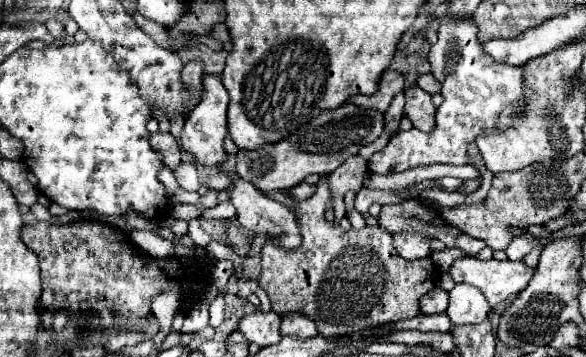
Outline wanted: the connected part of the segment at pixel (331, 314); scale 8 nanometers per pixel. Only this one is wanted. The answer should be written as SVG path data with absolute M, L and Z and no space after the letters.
M327 176L317 184L317 190L307 200L297 200L297 220L303 234L299 250L285 250L267 240L261 256L259 286L271 300L271 310L277 314L303 312L315 320L315 326L325 336L353 336L363 328L377 324L415 318L421 308L419 300L437 284L435 264L431 258L403 260L393 246L393 236L381 228L365 226L363 230L343 232L341 226L325 220L325 212L333 206Z

